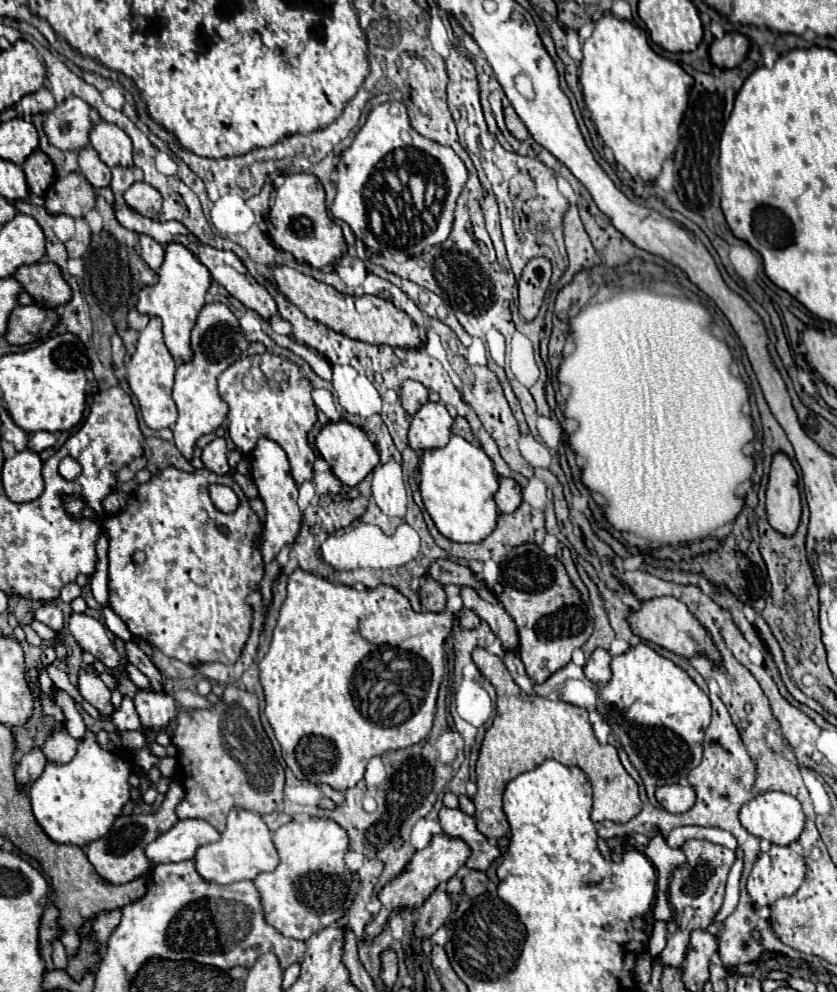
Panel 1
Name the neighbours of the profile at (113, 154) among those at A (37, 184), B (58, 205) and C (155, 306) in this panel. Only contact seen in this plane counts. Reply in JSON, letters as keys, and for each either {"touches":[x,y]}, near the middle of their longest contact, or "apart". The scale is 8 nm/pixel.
{"A":"apart","B":"apart","C":"apart"}

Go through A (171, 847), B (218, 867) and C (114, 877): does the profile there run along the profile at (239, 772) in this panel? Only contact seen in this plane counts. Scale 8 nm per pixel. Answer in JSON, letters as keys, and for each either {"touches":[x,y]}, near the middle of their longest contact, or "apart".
{"A":{"touches":[203,820]},"B":{"touches":[239,807]},"C":{"touches":[180,800]}}

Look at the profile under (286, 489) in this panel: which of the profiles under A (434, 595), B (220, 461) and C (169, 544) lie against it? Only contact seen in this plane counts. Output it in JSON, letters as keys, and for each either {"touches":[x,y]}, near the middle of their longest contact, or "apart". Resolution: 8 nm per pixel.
{"A":"apart","B":"apart","C":{"touches":[259,552]}}

